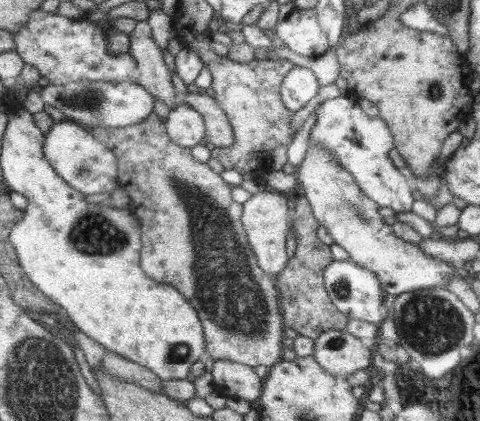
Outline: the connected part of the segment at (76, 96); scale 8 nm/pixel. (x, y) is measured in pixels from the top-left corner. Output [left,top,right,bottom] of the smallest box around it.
[41,81,154,130]

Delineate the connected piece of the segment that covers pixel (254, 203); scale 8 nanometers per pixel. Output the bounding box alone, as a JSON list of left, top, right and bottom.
[241,190,291,274]

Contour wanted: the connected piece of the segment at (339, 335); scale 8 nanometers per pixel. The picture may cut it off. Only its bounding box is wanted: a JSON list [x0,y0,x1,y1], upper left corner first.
[313,329,372,375]

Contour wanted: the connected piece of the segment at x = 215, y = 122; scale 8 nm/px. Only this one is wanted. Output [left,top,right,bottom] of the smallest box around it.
[180,91,235,148]

